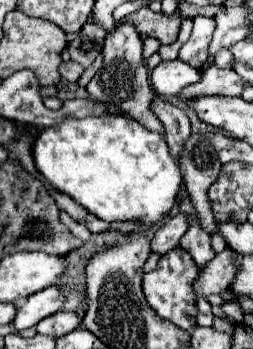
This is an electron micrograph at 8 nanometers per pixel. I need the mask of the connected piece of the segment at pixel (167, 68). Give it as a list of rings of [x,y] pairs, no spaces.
[[[162,60],[156,68],[152,68],[152,90],[162,100],[174,98],[184,86],[194,84],[198,80],[200,72],[182,60]]]

